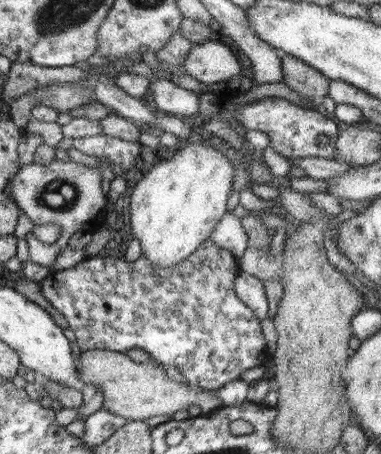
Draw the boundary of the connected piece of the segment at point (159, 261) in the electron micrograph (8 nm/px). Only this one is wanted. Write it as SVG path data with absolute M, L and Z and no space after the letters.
M196 135L195 139L185 140L173 157L157 163L143 176L129 196L129 222L134 238L139 240L142 256L153 267L169 268L179 265L193 254L197 247L210 238L213 229L228 211L229 193L233 188L235 168L219 149L208 145Z

